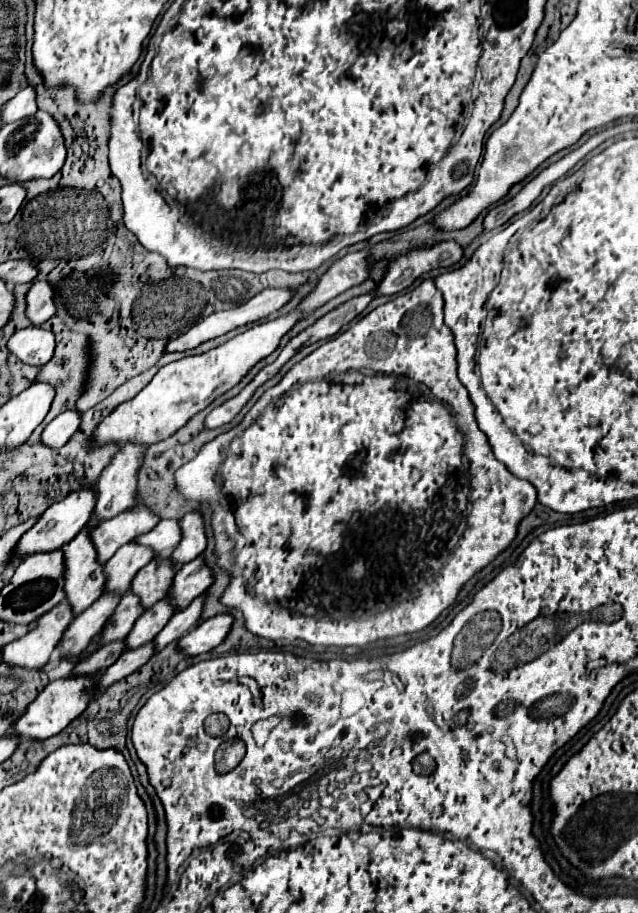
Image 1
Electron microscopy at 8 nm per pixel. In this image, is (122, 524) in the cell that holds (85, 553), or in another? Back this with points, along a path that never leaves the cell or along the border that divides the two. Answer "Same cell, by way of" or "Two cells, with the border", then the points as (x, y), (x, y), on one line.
Two cells, with the border (98, 522), (98, 525), (88, 532), (88, 536), (91, 538), (92, 546), (95, 546), (96, 549), (96, 562), (103, 566)

